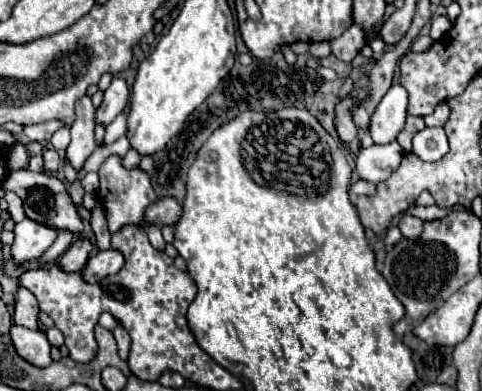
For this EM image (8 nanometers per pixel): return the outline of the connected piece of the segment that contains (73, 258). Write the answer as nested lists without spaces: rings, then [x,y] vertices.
[[[80,237],[76,243],[70,245],[70,249],[60,257],[58,261],[58,267],[66,273],[74,273],[74,271],[80,271],[86,261],[88,261],[88,253],[90,253],[90,241],[86,237]]]

